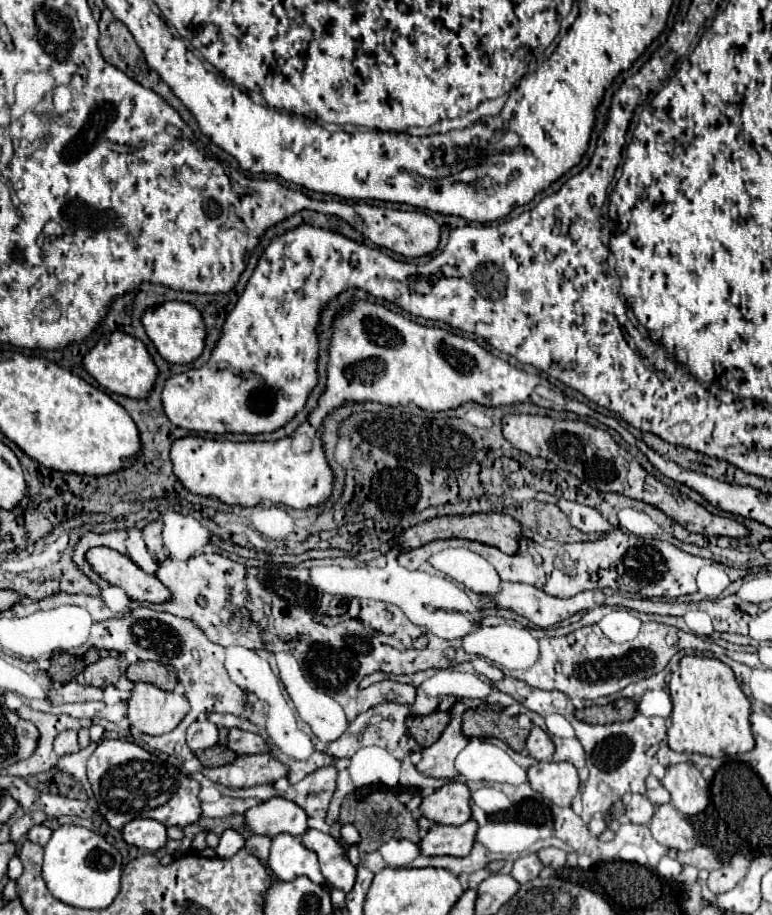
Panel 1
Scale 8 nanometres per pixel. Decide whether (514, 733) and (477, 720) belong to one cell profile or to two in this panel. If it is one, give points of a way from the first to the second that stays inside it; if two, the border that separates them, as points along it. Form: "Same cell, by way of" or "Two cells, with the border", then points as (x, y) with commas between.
Same cell, by way of (495, 732)

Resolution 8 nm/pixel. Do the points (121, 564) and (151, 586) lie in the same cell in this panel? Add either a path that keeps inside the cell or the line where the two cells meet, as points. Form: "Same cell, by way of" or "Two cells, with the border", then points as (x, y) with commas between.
Same cell, by way of (137, 577)

